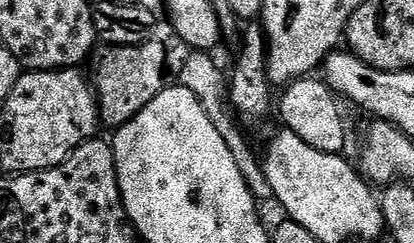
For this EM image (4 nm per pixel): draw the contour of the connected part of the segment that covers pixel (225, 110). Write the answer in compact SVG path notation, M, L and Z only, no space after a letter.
M209 52L190 53L187 64L183 64L183 72L179 79L179 85L195 92L199 104L203 104L203 112L207 112L207 117L211 119L211 124L215 124L219 136L223 136L227 148L231 148L231 156L235 159L235 165L239 167L239 172L243 172L243 180L247 180L247 188L253 193L253 198L259 207L262 222L266 224L276 223L286 217L285 209L279 204L275 192L271 192L271 184L267 184L265 167L262 159L253 152L248 140L241 135L236 122L229 116L230 109L227 107L227 78L217 67L214 55Z

